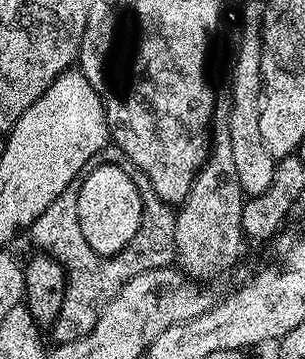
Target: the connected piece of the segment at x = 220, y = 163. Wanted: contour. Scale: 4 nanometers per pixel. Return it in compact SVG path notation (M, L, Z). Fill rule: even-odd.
M217 96L216 106L212 108L208 155L204 158L204 165L198 171L186 199L175 210L175 264L187 276L201 283L211 282L211 277L220 277L227 269L234 268L240 252L246 246L242 227L246 194L238 183L238 171L234 168L234 154L230 148L228 116L231 106L232 102L227 96Z

